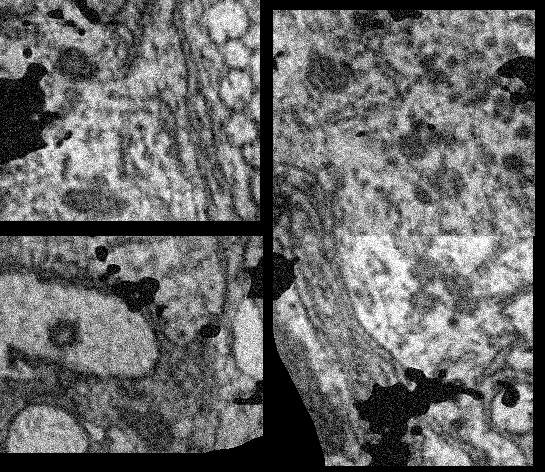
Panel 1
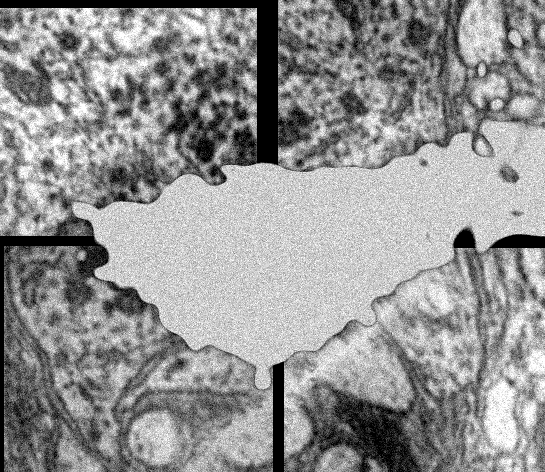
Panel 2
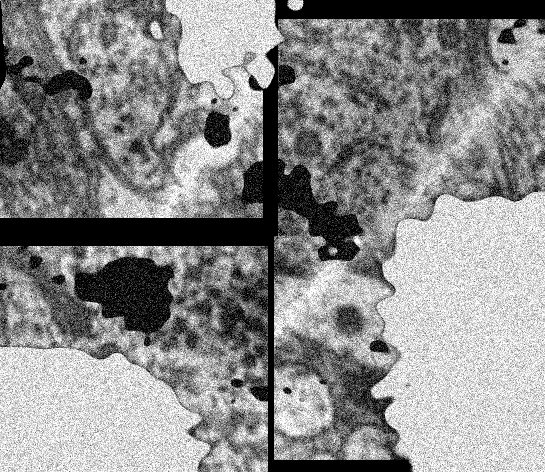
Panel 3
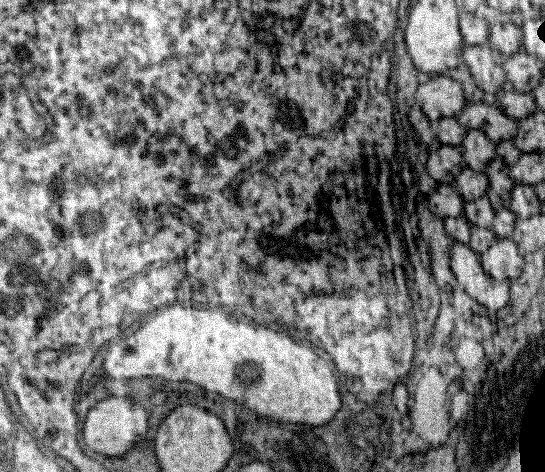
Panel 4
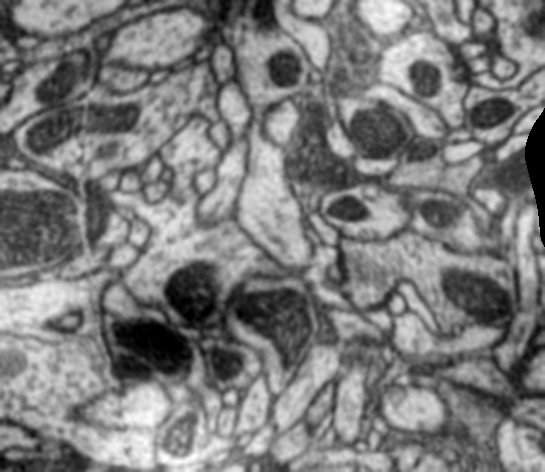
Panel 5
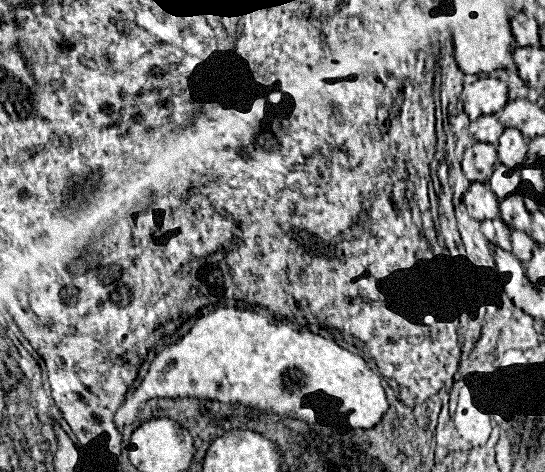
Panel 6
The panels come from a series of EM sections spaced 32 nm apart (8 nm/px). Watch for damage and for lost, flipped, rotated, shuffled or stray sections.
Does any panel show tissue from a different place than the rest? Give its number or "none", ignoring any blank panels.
5

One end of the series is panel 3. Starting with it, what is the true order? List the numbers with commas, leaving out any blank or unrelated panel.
3, 6, 2, 4, 1

